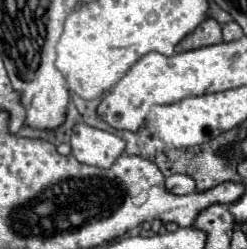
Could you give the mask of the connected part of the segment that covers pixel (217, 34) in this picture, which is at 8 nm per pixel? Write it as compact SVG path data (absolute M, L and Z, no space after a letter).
M207 17L193 33L189 33L183 41L179 41L175 51L183 53L183 51L197 49L197 47L205 47L205 45L215 45L221 41L223 41L221 39L221 25L213 17Z

